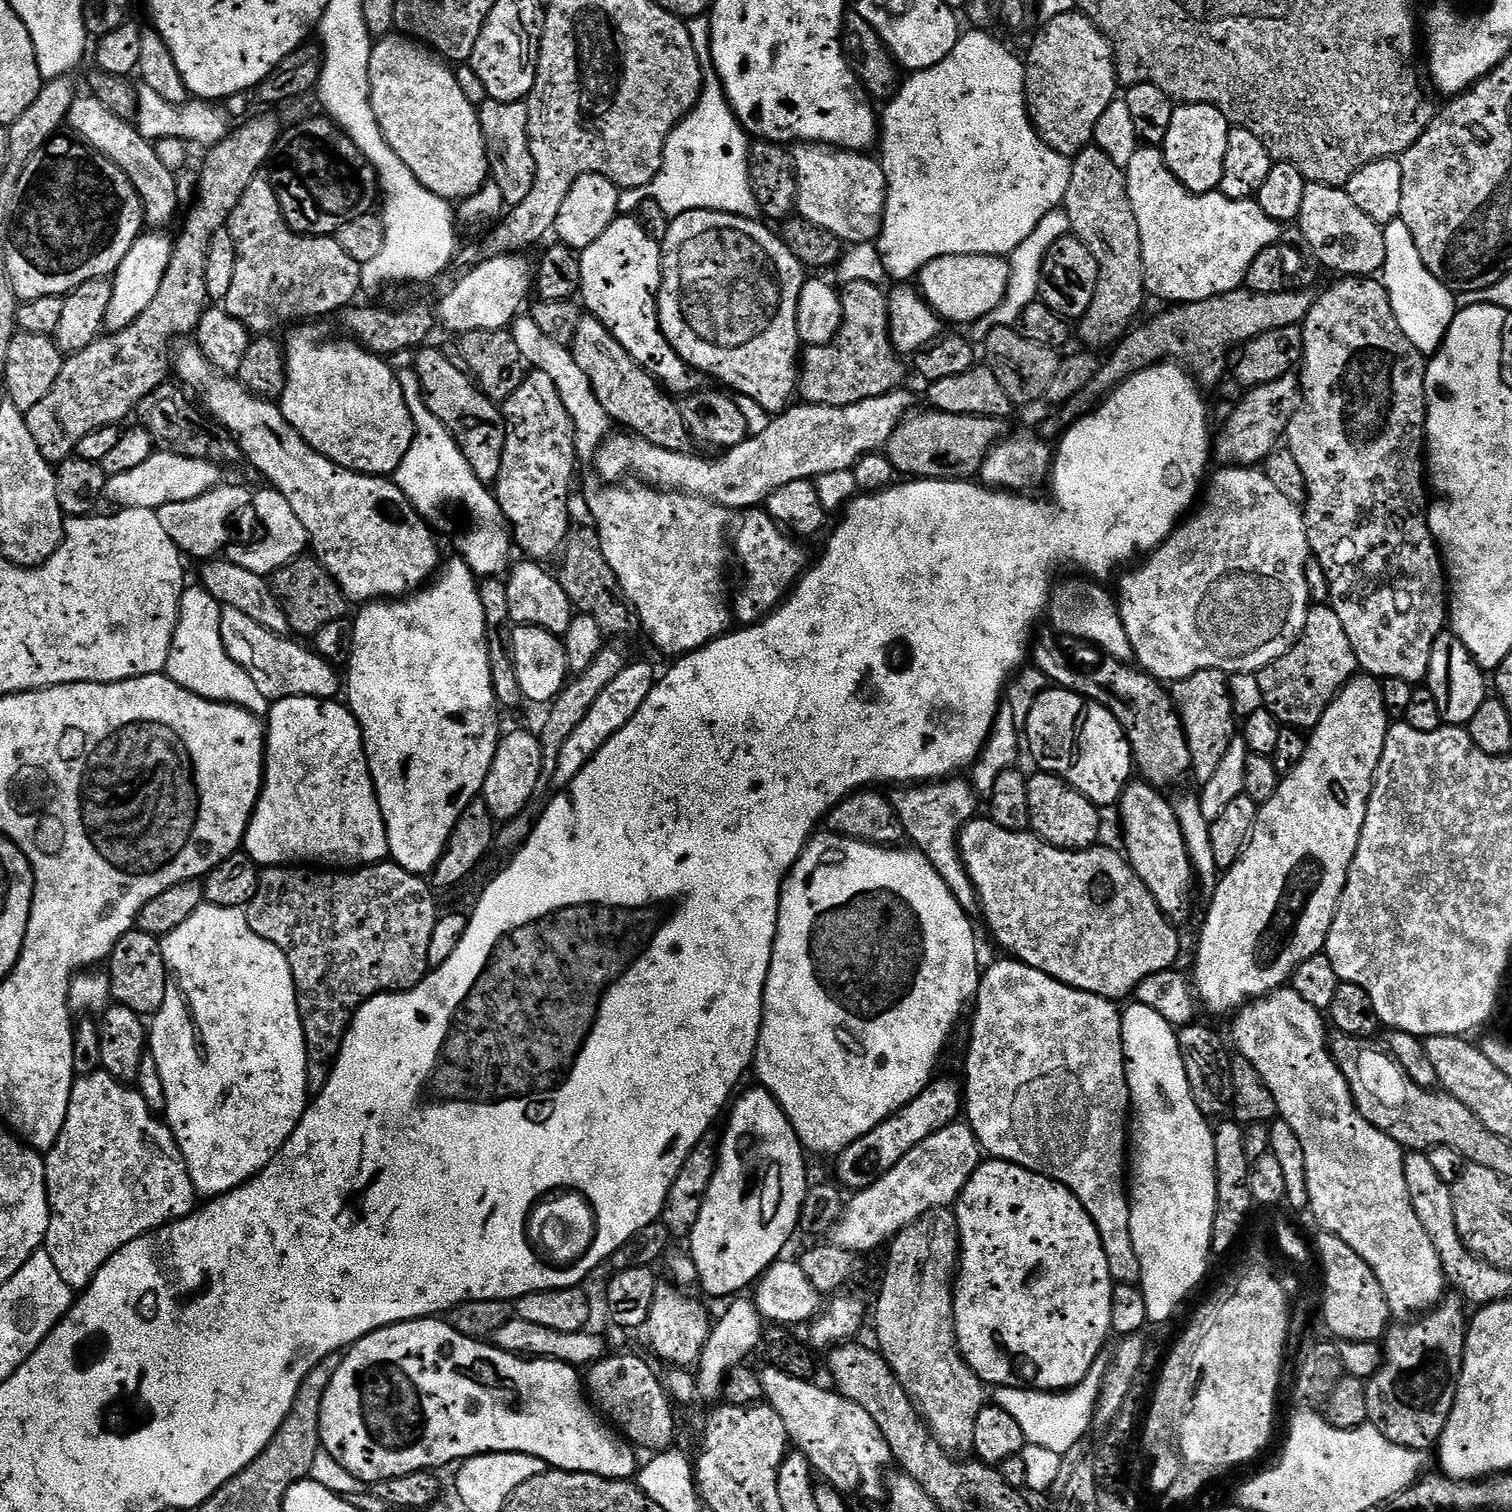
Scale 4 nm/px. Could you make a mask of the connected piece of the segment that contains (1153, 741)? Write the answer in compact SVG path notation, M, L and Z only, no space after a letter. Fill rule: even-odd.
M1044 627L1035 633L1031 641L1031 663L1055 687L1076 692L1110 710L1110 714L1118 718L1132 747L1132 758L1139 775L1141 772L1147 783L1161 790L1167 789L1167 784L1189 775L1192 772L1190 746L1169 689L1139 667L1107 656L1095 646L1064 648L1065 641L1051 627Z

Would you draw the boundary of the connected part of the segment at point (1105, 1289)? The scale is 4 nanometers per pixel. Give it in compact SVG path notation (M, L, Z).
M995 1158L985 1159L976 1167L974 1174L966 1182L962 1194L957 1198L954 1211L958 1230L960 1231L959 1272L954 1281L952 1301L954 1302L954 1322L956 1323L956 1341L964 1360L976 1372L976 1377L988 1386L1008 1386L1012 1380L1012 1356L1025 1360L1036 1371L1037 1389L1045 1392L1066 1392L1081 1384L1090 1374L1094 1362L1101 1359L1104 1343L1112 1332L1110 1322L1110 1298L1112 1297L1112 1271L1110 1262L1106 1262L1106 1250L1102 1246L1102 1238L1098 1234L1096 1224L1090 1214L1082 1206L1082 1202L1064 1184L1051 1180L1049 1176L1040 1176L1029 1168L1011 1164L1009 1160Z

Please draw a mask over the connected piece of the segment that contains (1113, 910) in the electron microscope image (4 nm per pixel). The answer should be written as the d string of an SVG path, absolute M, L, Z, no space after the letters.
M975 818L968 821L968 824L961 830L959 836L960 856L964 860L965 869L969 872L973 880L973 886L976 888L977 898L979 900L979 911L984 914L984 920L988 923L990 931L996 935L996 940L1005 948L1005 953L1011 954L1015 959L1023 964L1029 964L1034 970L1044 972L1050 978L1062 982L1071 988L1077 988L1090 994L1098 994L1102 998L1113 1002L1120 1002L1123 996L1131 997L1135 993L1136 987L1150 974L1169 971L1172 964L1180 956L1180 936L1177 925L1165 916L1164 911L1154 902L1150 890L1138 878L1138 874L1128 863L1127 859L1119 851L1115 852L1112 848L1100 848L1093 846L1090 848L1081 848L1079 850L1065 850L1056 848L1052 844L1041 840L1039 836L1031 831L1011 832L1002 826L998 826L990 818Z

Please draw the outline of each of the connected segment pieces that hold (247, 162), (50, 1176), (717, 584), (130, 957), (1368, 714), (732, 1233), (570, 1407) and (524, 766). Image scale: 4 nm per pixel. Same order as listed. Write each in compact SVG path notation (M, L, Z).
M257 116L245 119L239 126L233 127L226 139L207 149L208 157L204 160L204 169L200 172L200 189L196 192L196 201L180 228L180 237L175 237L172 253L170 254L170 266L166 266L166 278L162 278L162 286L158 286L158 295L150 306L139 316L129 328L124 328L115 334L101 335L86 350L73 352L65 359L62 366L62 374L58 374L58 382L34 406L27 412L30 434L34 434L34 442L38 442L38 450L42 450L42 458L56 466L60 461L67 460L73 455L86 434L90 434L99 428L110 428L119 425L119 420L131 417L136 407L158 386L162 386L170 376L170 352L168 347L172 340L179 336L191 337L205 308L209 307L210 301L206 290L206 258L210 254L210 241L218 230L226 227L234 206L238 206L238 198L246 194L246 186L254 182L256 176L261 175L264 163L267 165L273 159L276 150L276 141L282 135L282 127L272 116Z
M103 1070L89 1076L79 1077L73 1083L72 1097L70 1106L66 1110L66 1122L62 1126L62 1134L55 1146L44 1156L44 1177L48 1187L48 1206L52 1209L50 1226L44 1239L44 1248L50 1254L50 1258L54 1258L54 1267L58 1270L58 1274L62 1274L62 1282L66 1282L66 1286L70 1286L73 1290L87 1288L89 1282L98 1274L98 1270L102 1270L104 1263L115 1252L122 1250L122 1246L134 1242L134 1238L145 1236L148 1232L155 1232L165 1224L171 1224L174 1220L180 1220L182 1217L190 1215L198 1204L197 1190L192 1185L190 1170L186 1166L184 1155L174 1138L172 1129L157 1113L150 1110L150 1106L146 1106L146 1098L142 1098L139 1090L127 1083L115 1080L110 1073Z
M636 482L633 488L620 488L624 486L600 486L604 488L592 488L588 492L588 508L592 511L594 527L597 534L601 538L602 552L606 554L606 562L610 562L610 570L614 570L614 574L618 578L618 582L622 586L622 590L626 594L626 598L632 607L635 608L638 618L640 619L641 629L671 658L679 658L686 656L690 652L697 652L699 648L704 648L712 640L716 640L719 636L725 635L729 631L730 625L733 623L733 613L730 611L730 592L724 585L724 567L728 564L728 556L730 560L730 524L728 528L729 509L721 504L716 504L713 500L707 500L701 496L690 496L687 492L669 492L653 488L643 482Z
M139 930L127 932L114 946L112 955L106 961L106 975L112 987L111 999L115 1003L134 1010L142 1018L155 1017L162 1002L166 1002L168 985L161 937L151 936Z
M1357 674L1340 690L1339 696L1332 701L1326 714L1311 729L1308 736L1306 754L1302 754L1302 762L1294 766L1292 772L1281 779L1278 790L1270 802L1260 805L1260 812L1256 815L1256 825L1252 831L1252 838L1248 847L1240 855L1236 865L1227 869L1212 896L1212 905L1208 908L1208 917L1204 920L1204 929L1200 932L1200 945L1196 948L1196 976L1194 975L1194 991L1199 1003L1204 1004L1212 1012L1235 1013L1249 1002L1262 996L1271 994L1277 988L1283 988L1291 981L1293 974L1306 958L1314 958L1324 952L1324 944L1328 941L1330 926L1336 917L1336 907L1342 898L1342 890L1346 886L1348 871L1352 865L1354 854L1358 850L1358 842L1362 834L1362 826L1366 822L1368 799L1372 793L1372 779L1376 777L1378 762L1382 758L1382 746L1386 746L1386 734L1390 727L1390 717L1384 701L1384 685L1375 676Z
M755 1087L749 1092L741 1091L727 1113L728 1125L724 1128L724 1137L721 1135L718 1140L716 1173L710 1182L710 1190L706 1190L702 1214L698 1214L690 1237L690 1255L698 1270L699 1287L704 1287L712 1296L732 1298L743 1293L740 1292L743 1288L751 1289L764 1271L781 1259L783 1252L780 1251L792 1235L797 1235L802 1202L810 1187L808 1168L804 1165L806 1149L794 1126L768 1089Z
M440 1318L403 1320L400 1324L391 1324L389 1328L380 1328L376 1332L371 1332L369 1336L363 1336L357 1344L353 1344L343 1353L343 1357L342 1366L338 1366L338 1374L334 1374L330 1386L326 1386L326 1398L322 1398L320 1443L327 1455L342 1462L342 1466L346 1466L350 1474L363 1480L365 1485L371 1486L380 1480L389 1480L411 1472L440 1470L443 1464L453 1463L452 1465L455 1465L457 1462L469 1460L472 1456L482 1456L486 1452L517 1452L523 1456L537 1456L542 1458L542 1462L548 1464L549 1469L561 1472L598 1474L602 1478L611 1480L632 1480L635 1477L637 1449L631 1443L621 1439L603 1419L602 1421L596 1420L597 1413L586 1399L586 1388L582 1383L581 1373L570 1364L563 1364L557 1360L525 1358L521 1355L515 1356L509 1352L503 1352L491 1343L471 1340L458 1334L458 1330L454 1330Z
M508 732L501 735L494 762L490 762L490 774L486 774L482 799L497 822L513 820L515 816L525 815L528 803L536 792L544 773L544 755L540 737L532 732Z

